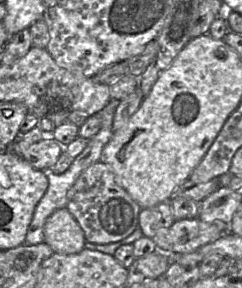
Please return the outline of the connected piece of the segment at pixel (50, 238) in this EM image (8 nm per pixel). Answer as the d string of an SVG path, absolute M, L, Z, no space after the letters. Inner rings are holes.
M68 208L53 212L44 225L45 243L55 253L74 254L84 249L84 232Z

